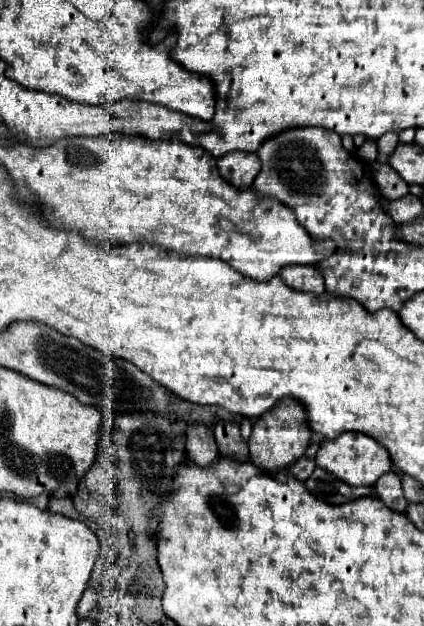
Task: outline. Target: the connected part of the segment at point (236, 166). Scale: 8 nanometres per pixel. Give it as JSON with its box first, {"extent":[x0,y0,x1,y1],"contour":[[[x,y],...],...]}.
{"extent":[218,151,260,187],"contour":[[[232,151],[218,159],[220,175],[234,187],[250,187],[256,173],[260,171],[260,161],[256,161],[254,153]]]}

